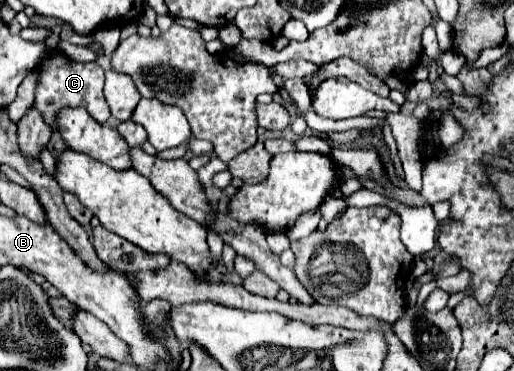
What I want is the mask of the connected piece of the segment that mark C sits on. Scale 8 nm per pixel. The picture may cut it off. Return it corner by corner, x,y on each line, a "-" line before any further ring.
47,49
43,55
43,61
37,69
37,87
35,87
35,103
33,109
37,109
43,117
43,121
57,129
57,113
63,107
85,107
87,113
95,121
107,121
111,117
109,105
103,97
103,83
105,83
105,71
97,63
79,63
69,59
61,49

